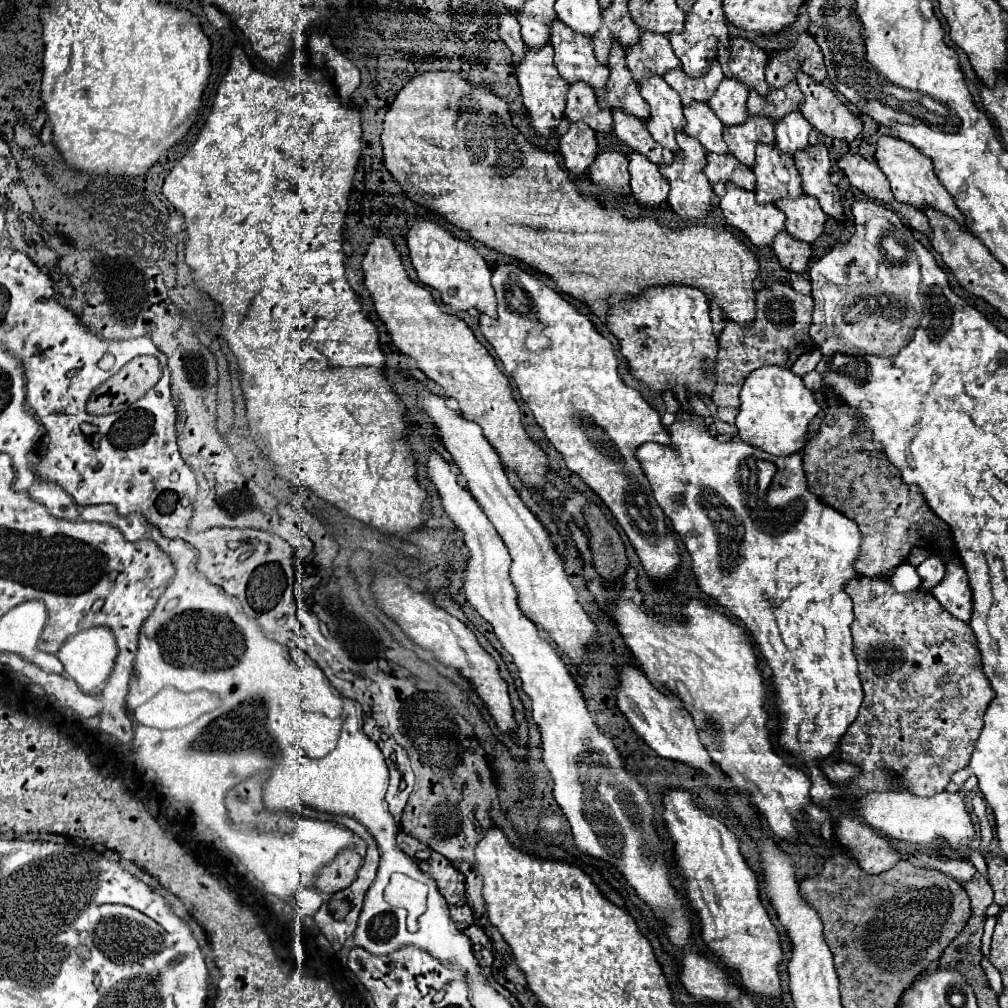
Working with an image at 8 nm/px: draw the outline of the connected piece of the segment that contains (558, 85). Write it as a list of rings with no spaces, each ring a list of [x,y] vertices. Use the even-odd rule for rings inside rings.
[[[550,44],[540,50],[526,48],[526,56],[524,56],[522,64],[516,66],[516,76],[518,76],[520,90],[522,90],[526,116],[530,118],[530,128],[534,128],[534,132],[540,138],[554,136],[554,130],[558,128],[560,120],[564,118],[564,106],[566,106],[566,94],[568,94],[568,82],[562,80],[560,74],[556,72],[552,56],[554,56],[554,50]]]

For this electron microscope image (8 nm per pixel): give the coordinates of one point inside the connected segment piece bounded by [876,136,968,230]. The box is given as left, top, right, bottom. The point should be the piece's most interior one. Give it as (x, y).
(910, 173)

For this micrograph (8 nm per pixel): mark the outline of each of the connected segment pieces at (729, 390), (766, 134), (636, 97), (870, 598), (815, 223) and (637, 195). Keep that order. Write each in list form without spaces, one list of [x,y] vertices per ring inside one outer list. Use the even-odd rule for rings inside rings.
[[[778,284],[758,290],[756,310],[758,318],[748,328],[742,328],[732,320],[724,320],[724,332],[720,336],[720,352],[716,360],[716,390],[712,396],[720,408],[740,408],[740,388],[748,372],[768,364],[790,370],[802,354],[814,350],[814,342],[808,334],[812,320],[812,296],[796,294],[792,286]]]
[[[748,116],[748,120],[740,126],[724,128],[724,142],[732,156],[752,168],[756,144],[776,144],[774,124],[766,116]]]
[[[614,42],[612,50],[610,50],[610,80],[608,80],[608,90],[604,94],[598,96],[598,104],[600,108],[624,108],[624,112],[628,112],[630,116],[636,116],[638,120],[646,122],[650,116],[648,104],[644,104],[644,98],[640,96],[638,84],[632,82],[632,74],[626,68],[626,60],[624,60],[624,50],[620,50],[620,44]]]
[[[856,576],[844,586],[854,600],[854,656],[864,688],[860,716],[840,740],[838,760],[854,762],[862,774],[846,784],[832,782],[836,796],[862,798],[868,792],[888,792],[906,788],[914,796],[934,796],[944,792],[950,776],[966,768],[982,730],[982,716],[994,698],[990,680],[984,676],[976,636],[968,624],[944,612],[930,592],[894,592],[888,580]]]
[[[800,196],[796,200],[784,198],[776,204],[786,214],[786,232],[806,244],[814,244],[824,234],[828,216],[816,204],[812,196]]]
[[[632,152],[630,154],[630,186],[632,186],[632,198],[642,208],[662,210],[666,208],[668,198],[668,182],[660,174],[658,166],[646,160],[642,154]]]

